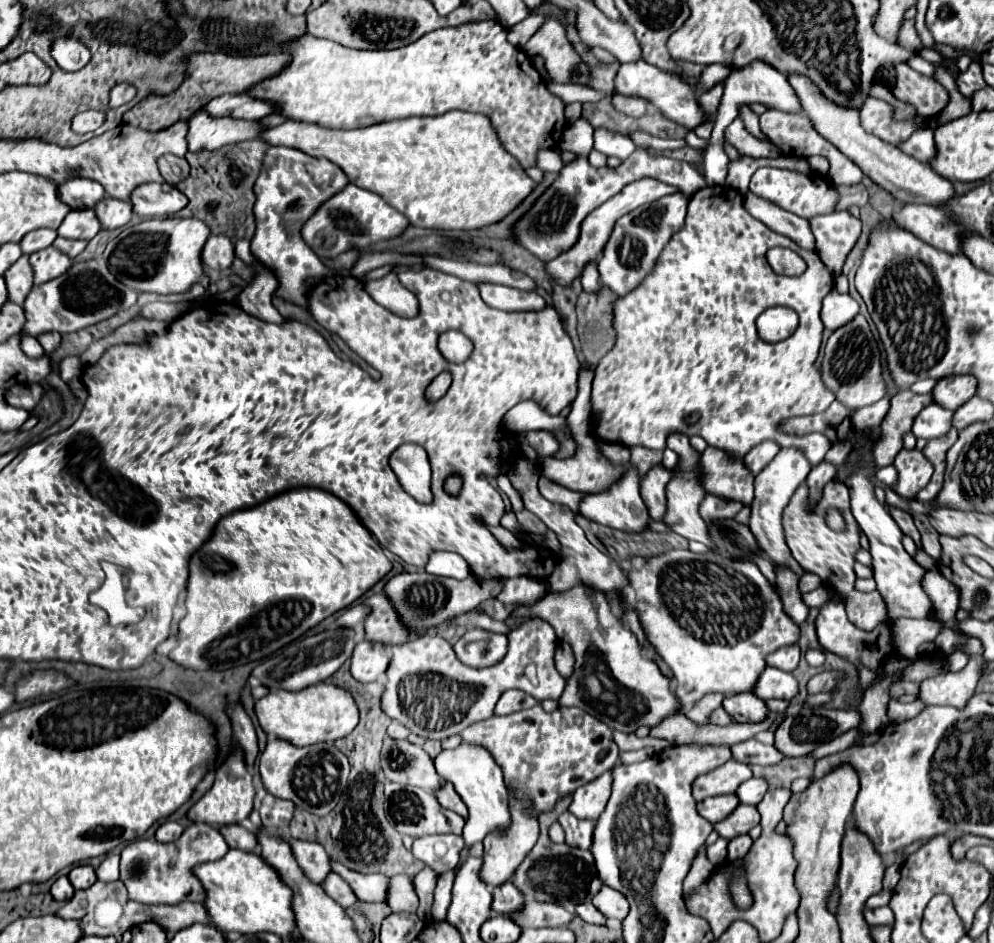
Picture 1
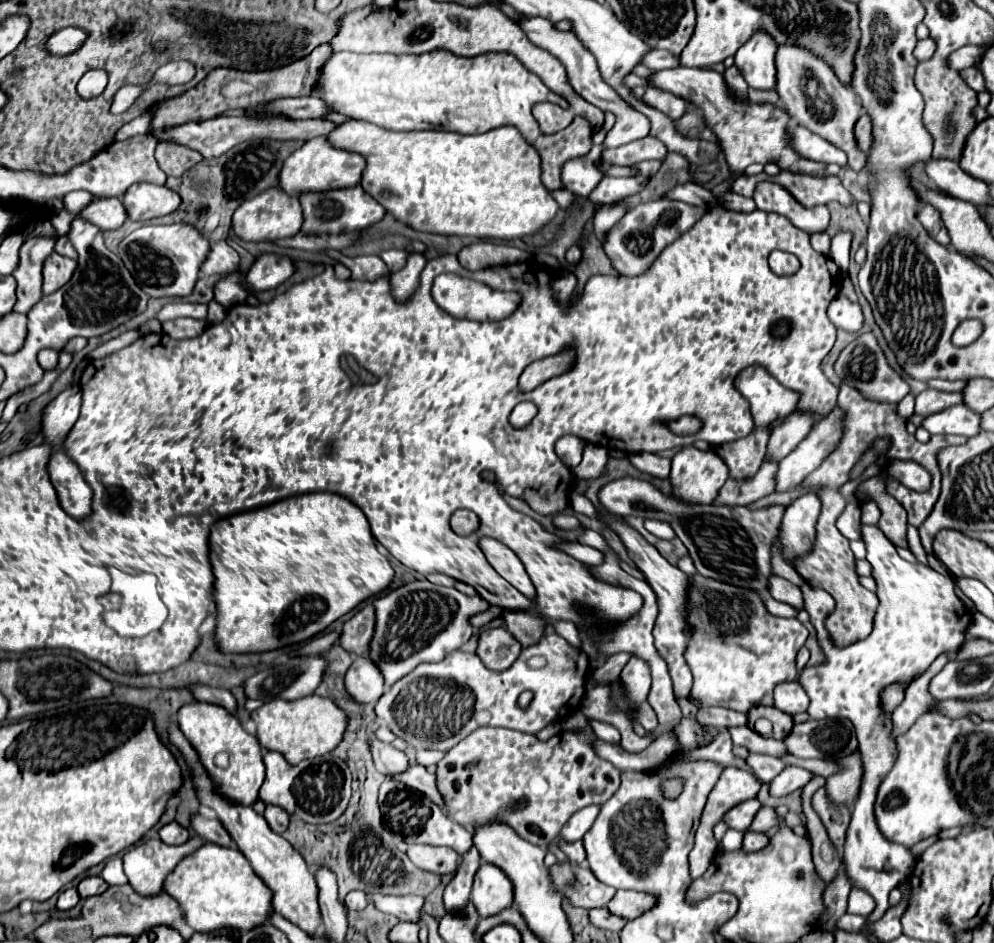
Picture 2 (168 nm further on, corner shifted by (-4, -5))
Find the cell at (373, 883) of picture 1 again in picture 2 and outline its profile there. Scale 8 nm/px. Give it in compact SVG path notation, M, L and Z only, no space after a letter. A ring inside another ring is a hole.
M370 894L372 904L384 912L392 914L398 920L418 922L418 912L424 904L424 898L420 896L384 896L384 894Z

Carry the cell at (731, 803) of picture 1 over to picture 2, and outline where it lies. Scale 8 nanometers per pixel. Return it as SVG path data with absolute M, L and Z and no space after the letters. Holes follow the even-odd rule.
M748 800L748 802L740 802L740 806L734 806L732 810L728 810L728 814L724 814L724 822L728 824L728 828L734 828L734 830L740 830L740 832L746 832L746 828L750 826L756 810L760 808L760 800Z

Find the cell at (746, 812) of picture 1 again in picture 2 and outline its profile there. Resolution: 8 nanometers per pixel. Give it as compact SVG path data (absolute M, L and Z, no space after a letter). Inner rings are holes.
M762 806L756 814L756 818L752 820L752 826L748 828L748 832L768 832L772 826L776 826L776 812L774 808Z

